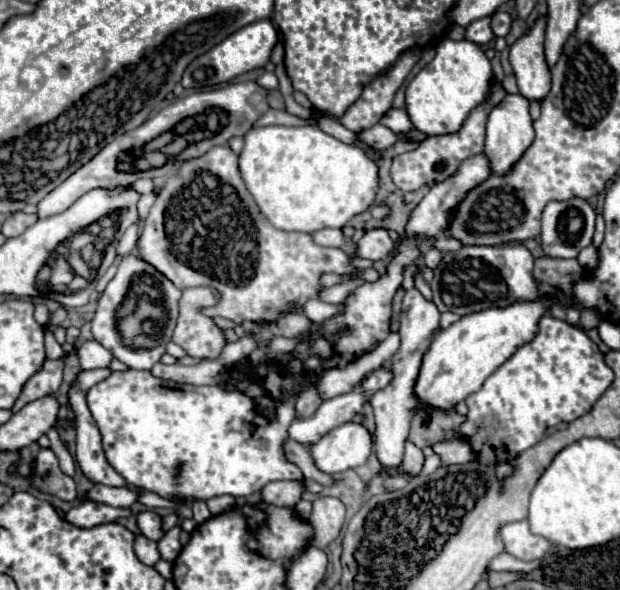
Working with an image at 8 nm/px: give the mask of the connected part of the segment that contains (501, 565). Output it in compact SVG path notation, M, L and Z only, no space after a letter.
M500 553L490 563L490 569L494 569L494 571L522 571L522 573L530 573L536 567L540 567L540 561L520 561L516 557L512 557L510 553Z

